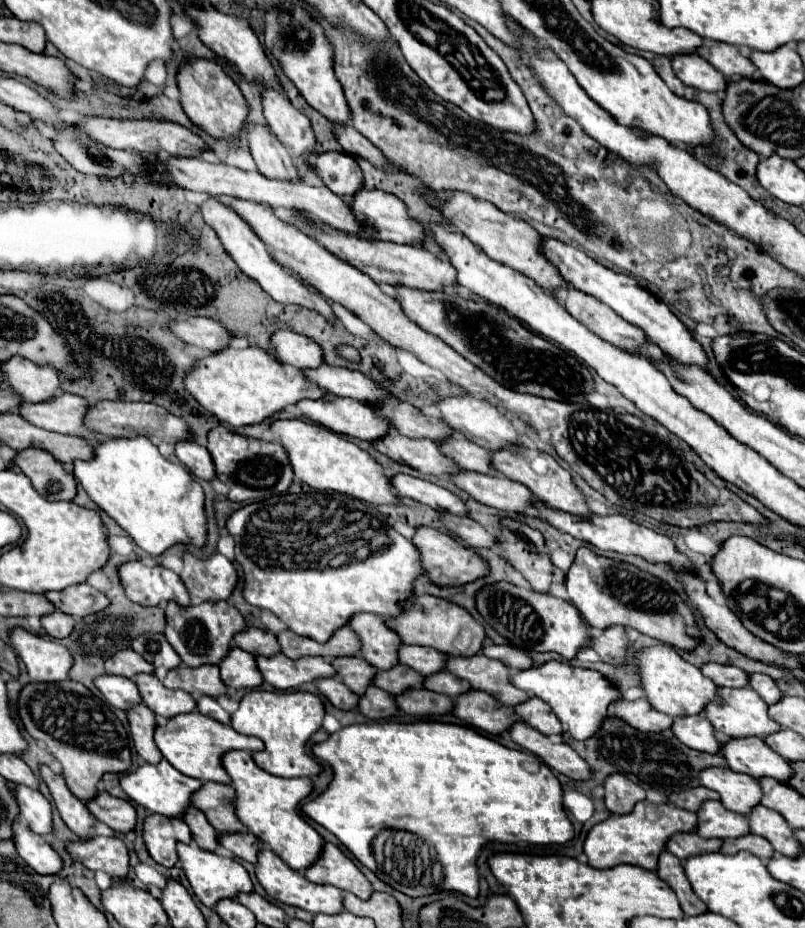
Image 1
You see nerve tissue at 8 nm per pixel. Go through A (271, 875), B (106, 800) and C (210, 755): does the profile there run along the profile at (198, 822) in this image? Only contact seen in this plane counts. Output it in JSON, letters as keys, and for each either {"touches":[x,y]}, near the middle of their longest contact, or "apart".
{"A":"apart","B":"apart","C":"apart"}

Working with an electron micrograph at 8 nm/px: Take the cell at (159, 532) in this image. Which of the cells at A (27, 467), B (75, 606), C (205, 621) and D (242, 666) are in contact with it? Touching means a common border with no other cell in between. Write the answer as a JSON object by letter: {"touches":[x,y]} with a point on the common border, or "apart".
{"A":{"touches":[73,476]},"B":"apart","C":"apart","D":"apart"}

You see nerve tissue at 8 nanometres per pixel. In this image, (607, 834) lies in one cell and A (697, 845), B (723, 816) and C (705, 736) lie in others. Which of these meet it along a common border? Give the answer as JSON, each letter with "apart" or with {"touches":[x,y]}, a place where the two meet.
{"A":{"touches":[674,833]},"B":{"touches":[696,821]},"C":"apart"}

